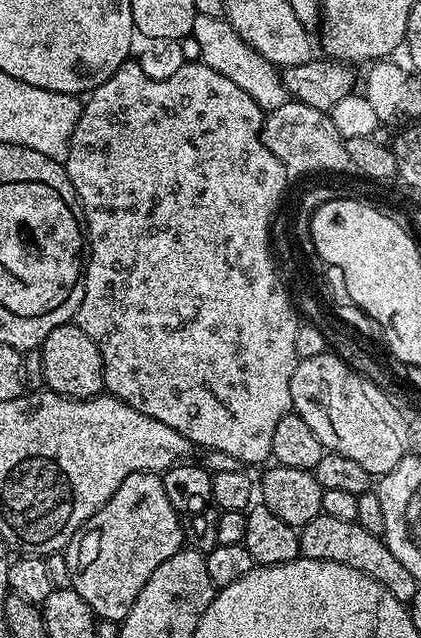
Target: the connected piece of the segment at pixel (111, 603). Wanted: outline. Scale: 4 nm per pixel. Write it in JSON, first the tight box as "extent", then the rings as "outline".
{"extent":[65,474,184,622],"outline":[[[129,474],[129,478],[117,486],[113,498],[90,516],[68,542],[65,555],[71,575],[69,586],[85,598],[98,619],[122,622],[129,610],[133,610],[141,586],[149,582],[149,574],[153,574],[165,558],[173,558],[184,544],[181,516],[165,494],[162,475]]]}

